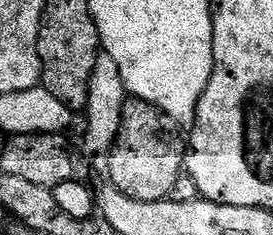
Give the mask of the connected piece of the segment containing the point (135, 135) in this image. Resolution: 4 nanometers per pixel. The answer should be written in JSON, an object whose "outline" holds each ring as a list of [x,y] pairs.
{"outline":[[[127,99],[122,111],[122,121],[118,137],[114,143],[114,149],[110,151],[108,163],[110,163],[109,180],[113,187],[119,188],[128,198],[136,198],[140,202],[160,202],[169,200],[172,188],[176,180],[180,178],[186,167],[187,141],[172,127],[171,121],[156,106],[152,106],[143,100]]]}

